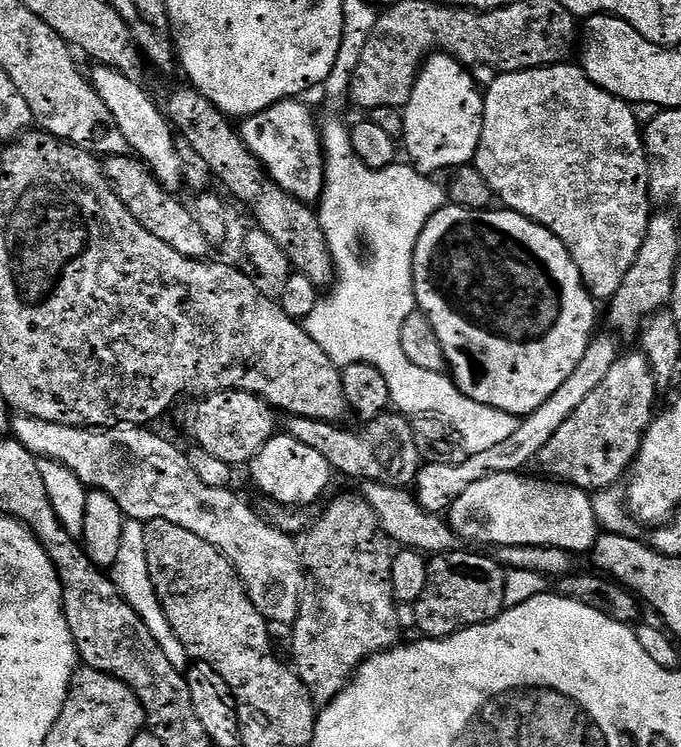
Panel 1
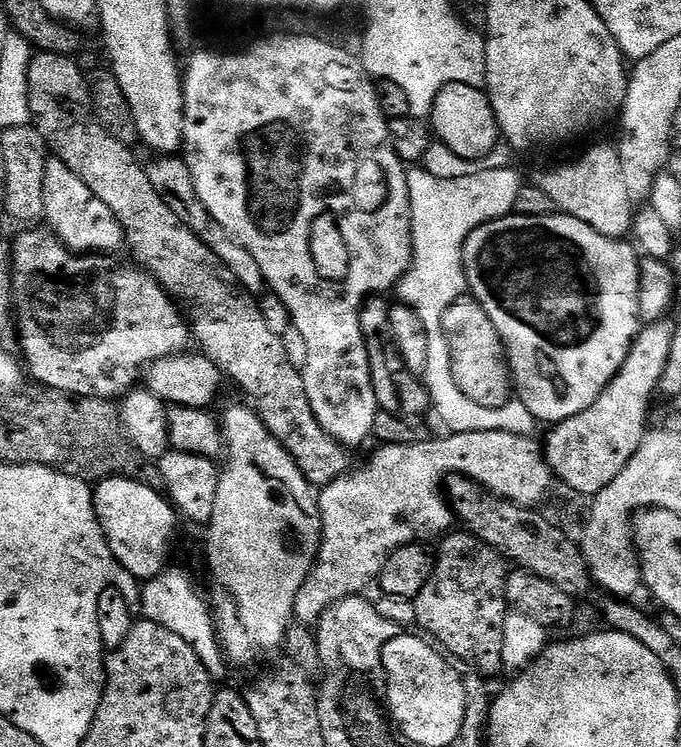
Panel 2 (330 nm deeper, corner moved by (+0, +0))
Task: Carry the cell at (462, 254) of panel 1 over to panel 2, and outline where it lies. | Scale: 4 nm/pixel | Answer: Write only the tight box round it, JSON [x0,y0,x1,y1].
[464,214,642,426]

